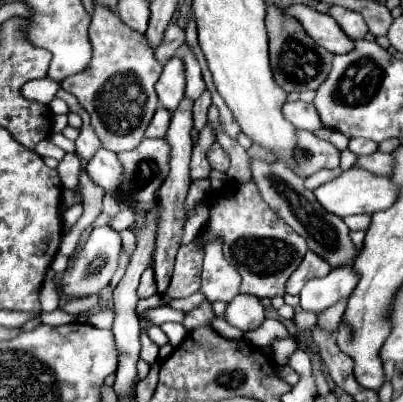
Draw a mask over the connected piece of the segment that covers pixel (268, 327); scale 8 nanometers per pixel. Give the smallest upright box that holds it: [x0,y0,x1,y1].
[243,320,295,348]

